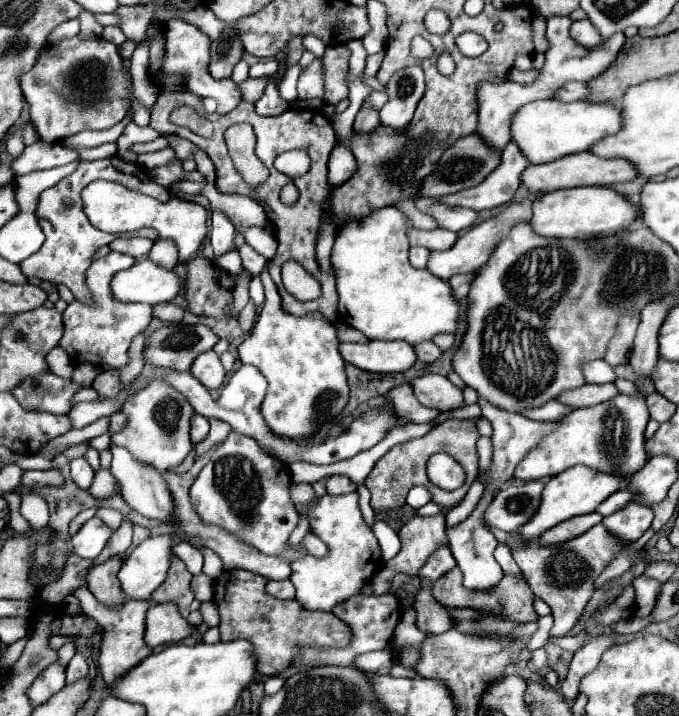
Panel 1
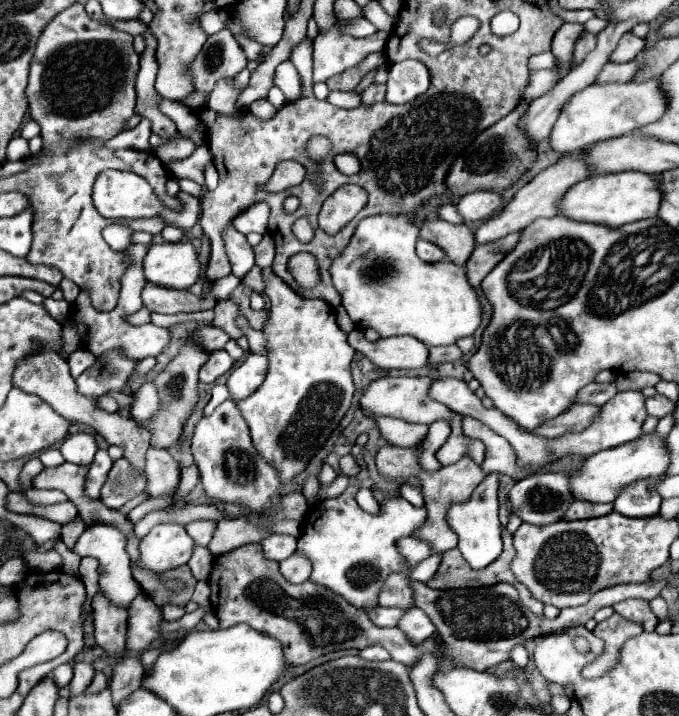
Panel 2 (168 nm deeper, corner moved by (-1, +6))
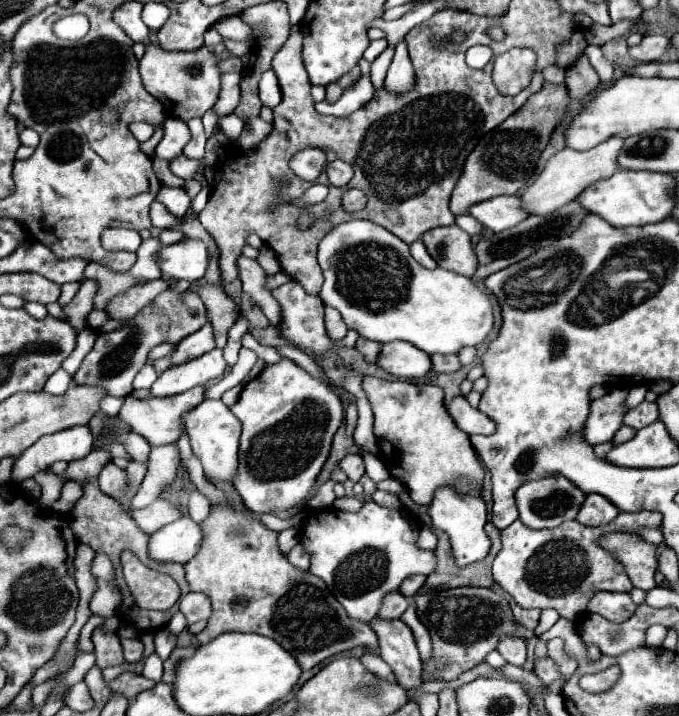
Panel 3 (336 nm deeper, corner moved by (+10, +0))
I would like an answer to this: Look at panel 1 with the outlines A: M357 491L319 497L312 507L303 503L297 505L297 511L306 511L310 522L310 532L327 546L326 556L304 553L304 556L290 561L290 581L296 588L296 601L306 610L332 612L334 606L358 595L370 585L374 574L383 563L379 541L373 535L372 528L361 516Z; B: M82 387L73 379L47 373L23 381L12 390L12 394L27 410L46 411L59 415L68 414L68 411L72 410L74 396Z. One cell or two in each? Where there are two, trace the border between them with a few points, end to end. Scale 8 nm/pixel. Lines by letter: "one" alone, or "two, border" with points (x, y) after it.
A: one
B: one

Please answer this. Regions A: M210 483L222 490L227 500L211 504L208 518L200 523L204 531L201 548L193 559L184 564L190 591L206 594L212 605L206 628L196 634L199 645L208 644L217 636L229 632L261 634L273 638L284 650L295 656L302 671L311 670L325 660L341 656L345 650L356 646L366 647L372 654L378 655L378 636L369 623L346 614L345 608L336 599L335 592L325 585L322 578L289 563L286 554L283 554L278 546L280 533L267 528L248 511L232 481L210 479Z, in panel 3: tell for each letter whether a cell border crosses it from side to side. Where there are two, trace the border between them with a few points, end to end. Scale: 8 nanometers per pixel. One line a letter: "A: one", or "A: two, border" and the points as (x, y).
A: one

